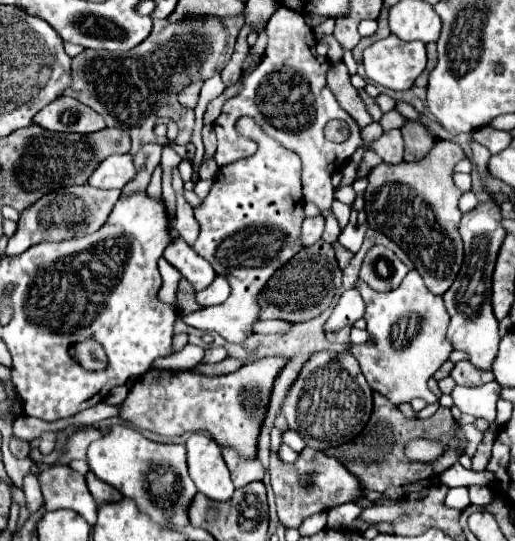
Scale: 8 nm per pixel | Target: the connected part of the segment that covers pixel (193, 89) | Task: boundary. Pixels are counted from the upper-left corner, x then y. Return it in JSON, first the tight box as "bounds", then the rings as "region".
{"bounds":[177,81,203,109],"region":[[[195,81],[193,85],[185,87],[185,89],[179,93],[179,97],[177,97],[177,99],[181,101],[181,105],[193,109],[193,107],[197,105],[197,101],[199,101],[199,91],[201,91],[201,87],[203,87],[201,81]]]}

